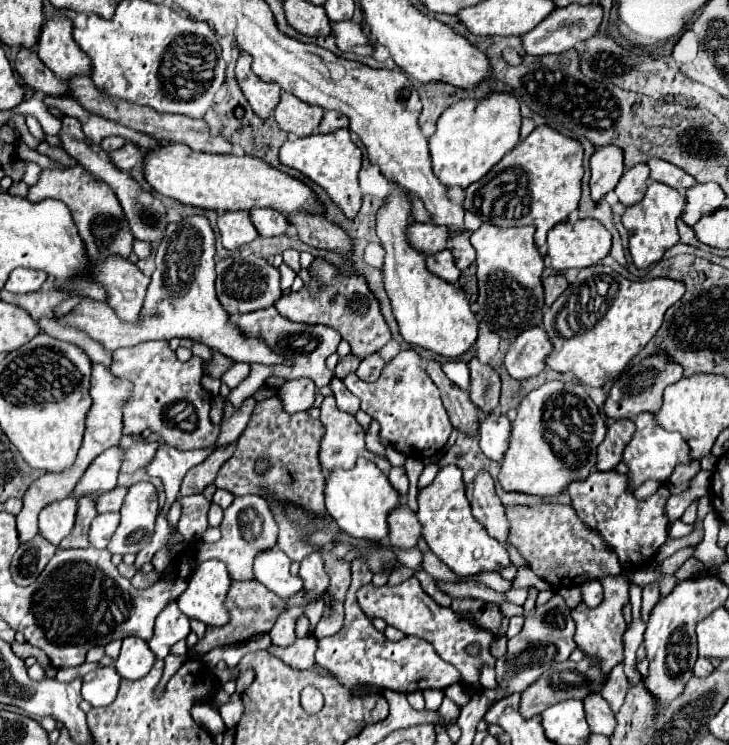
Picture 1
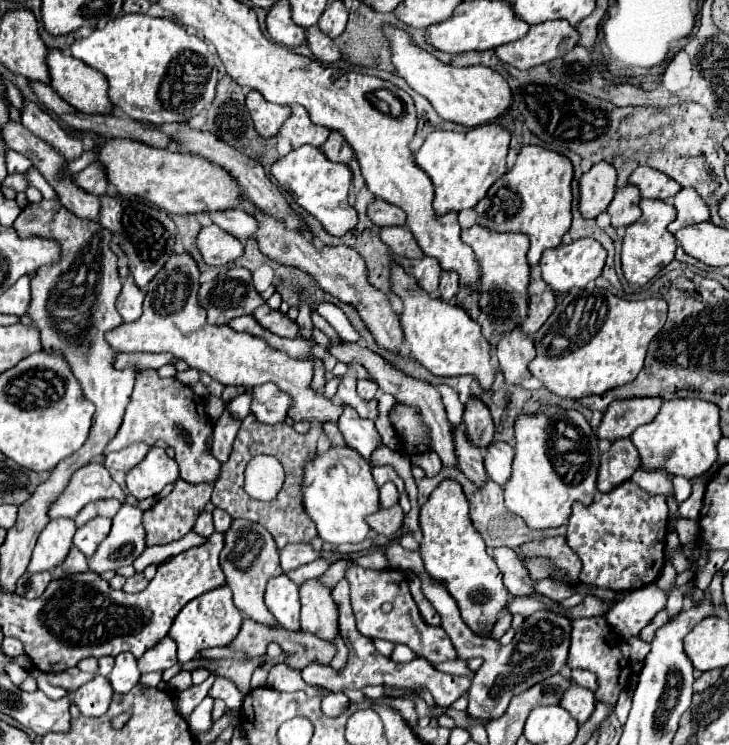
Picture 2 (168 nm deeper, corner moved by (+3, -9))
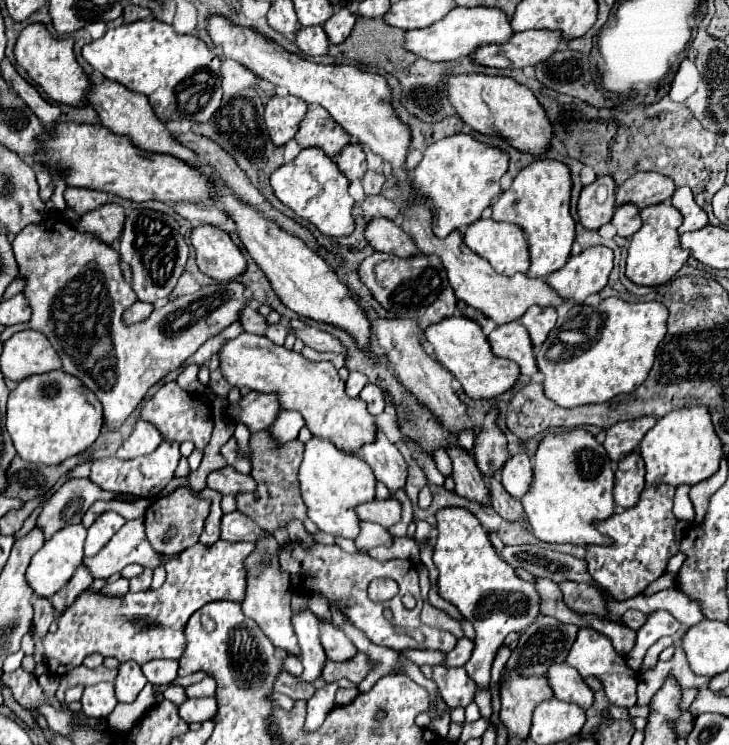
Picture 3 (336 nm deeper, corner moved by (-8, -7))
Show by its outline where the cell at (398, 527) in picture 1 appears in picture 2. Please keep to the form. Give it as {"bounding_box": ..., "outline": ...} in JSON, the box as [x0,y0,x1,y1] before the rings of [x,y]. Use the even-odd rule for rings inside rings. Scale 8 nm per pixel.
{"bounding_box":[366,505,404,537],"outline":[[[394,505],[394,507],[390,507],[390,509],[380,509],[380,511],[372,513],[372,515],[368,515],[366,521],[368,521],[368,525],[370,525],[376,533],[390,537],[390,535],[394,535],[394,533],[402,527],[404,511],[402,511],[400,505]]]}

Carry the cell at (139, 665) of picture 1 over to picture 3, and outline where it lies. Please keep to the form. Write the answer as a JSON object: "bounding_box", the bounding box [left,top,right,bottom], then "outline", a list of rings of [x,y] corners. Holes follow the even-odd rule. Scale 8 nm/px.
{"bounding_box":[115,661,147,703],"outline":[[[135,661],[121,663],[119,675],[115,681],[115,697],[119,703],[131,703],[139,695],[139,691],[147,685],[141,667]]]}

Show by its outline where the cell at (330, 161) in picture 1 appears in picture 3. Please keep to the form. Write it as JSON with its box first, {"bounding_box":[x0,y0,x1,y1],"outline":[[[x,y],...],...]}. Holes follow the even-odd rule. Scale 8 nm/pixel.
{"bounding_box":[271,149,355,237],"outline":[[[303,149],[295,161],[279,167],[271,179],[271,189],[275,197],[287,205],[295,215],[303,217],[311,225],[315,225],[323,235],[329,237],[345,237],[355,229],[355,221],[351,217],[351,209],[355,205],[353,197],[347,193],[349,181],[331,161],[331,157],[323,155],[321,149]]]}

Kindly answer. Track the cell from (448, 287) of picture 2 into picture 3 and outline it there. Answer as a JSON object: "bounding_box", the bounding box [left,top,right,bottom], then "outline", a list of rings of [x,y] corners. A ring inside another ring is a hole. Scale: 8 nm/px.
{"bounding_box":[419,287,457,331],"outline":[[[447,287],[437,299],[435,303],[431,303],[425,311],[425,315],[419,319],[419,327],[421,331],[425,331],[431,323],[439,323],[439,319],[445,319],[445,317],[451,317],[455,313],[455,305],[457,305],[457,299],[455,299],[455,293],[451,287]]]}

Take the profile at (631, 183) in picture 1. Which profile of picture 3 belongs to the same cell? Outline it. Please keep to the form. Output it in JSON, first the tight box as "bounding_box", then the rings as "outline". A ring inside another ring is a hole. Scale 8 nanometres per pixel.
{"bounding_box":[611,205,641,237],"outline":[[[621,205],[617,207],[611,223],[617,227],[617,235],[619,237],[631,237],[635,231],[641,229],[641,217],[639,217],[639,209],[633,205]]]}

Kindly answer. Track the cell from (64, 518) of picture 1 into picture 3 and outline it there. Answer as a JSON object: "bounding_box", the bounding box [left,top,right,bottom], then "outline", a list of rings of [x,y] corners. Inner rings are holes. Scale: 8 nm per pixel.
{"bounding_box":[25,525,87,597],"outline":[[[69,525],[69,527],[63,527],[61,531],[57,531],[43,547],[39,553],[33,555],[31,559],[31,565],[25,573],[25,579],[27,579],[27,585],[33,589],[33,593],[37,597],[53,597],[69,579],[71,575],[75,573],[75,569],[81,565],[81,559],[83,559],[83,543],[85,543],[85,535],[87,535],[87,529],[83,525]]]}

